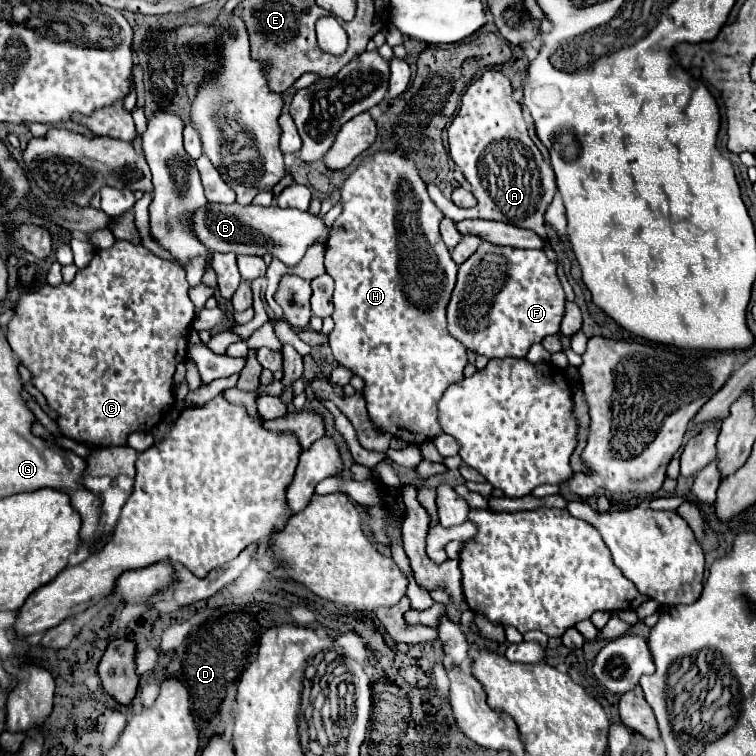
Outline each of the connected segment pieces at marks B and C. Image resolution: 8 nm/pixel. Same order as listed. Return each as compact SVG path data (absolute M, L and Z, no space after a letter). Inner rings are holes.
M206 204L202 210L194 214L192 224L194 234L204 242L204 246L212 252L234 252L234 254L252 254L252 256L264 256L270 254L272 258L282 260L286 266L296 266L302 256L306 254L308 246L316 244L318 240L328 240L334 232L334 226L326 226L324 218L320 214L312 214L308 210L296 210L296 208L278 208L278 206L240 206L240 204Z
M116 240L116 244L108 250L98 250L92 258L92 262L78 270L76 278L70 284L60 284L60 286L44 286L38 292L30 292L18 300L16 314L8 324L8 342L14 350L14 354L20 358L20 362L32 372L34 376L34 386L44 394L48 406L60 414L58 426L64 436L76 440L76 442L90 442L96 446L126 446L126 436L130 432L150 432L160 420L162 412L166 414L172 404L174 404L174 394L172 394L172 376L176 370L176 364L186 360L186 346L188 346L188 326L194 320L194 304L188 298L188 282L186 282L186 272L178 268L176 264L170 264L168 260L158 258L152 254L148 248L142 244L134 246L124 240Z

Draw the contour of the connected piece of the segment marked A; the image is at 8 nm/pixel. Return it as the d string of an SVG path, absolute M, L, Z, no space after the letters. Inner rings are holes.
M486 70L462 96L462 106L448 128L448 152L478 200L474 208L438 206L438 210L458 222L464 218L484 218L528 228L546 238L544 212L558 192L554 170L544 162L540 150L528 136L522 106L512 98L510 80L498 70Z

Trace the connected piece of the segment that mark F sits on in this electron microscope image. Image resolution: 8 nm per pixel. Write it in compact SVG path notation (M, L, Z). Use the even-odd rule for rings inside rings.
M482 242L478 250L458 268L458 282L448 302L448 330L476 354L484 354L488 358L524 358L534 342L542 342L544 336L560 330L564 302L566 298L556 276L556 264L550 262L542 250L504 248Z

